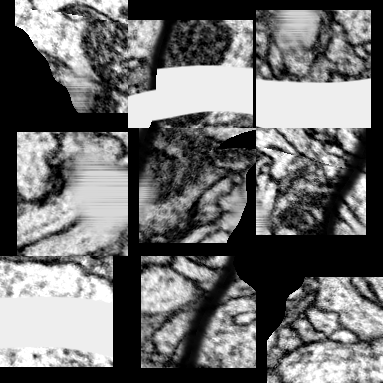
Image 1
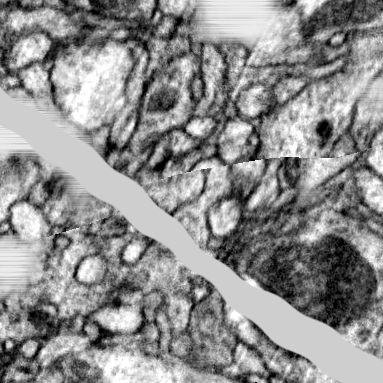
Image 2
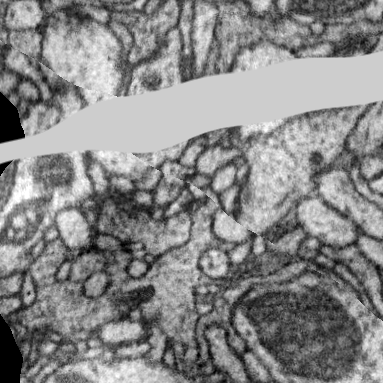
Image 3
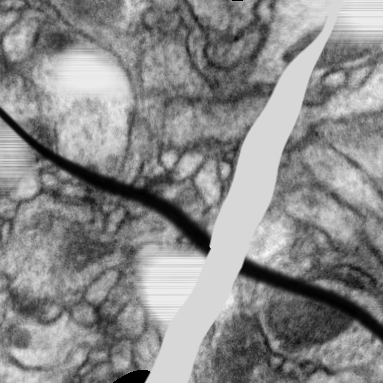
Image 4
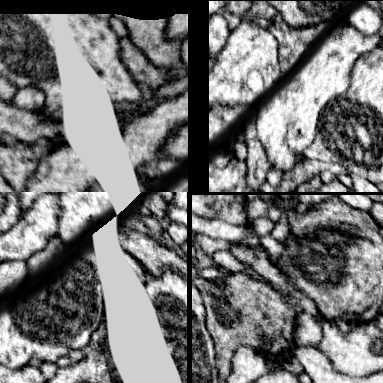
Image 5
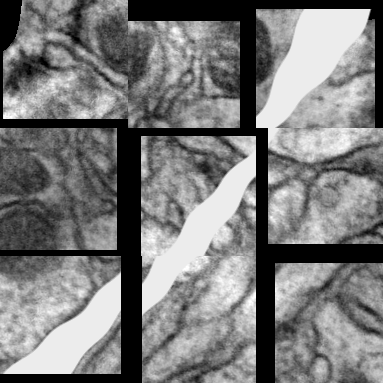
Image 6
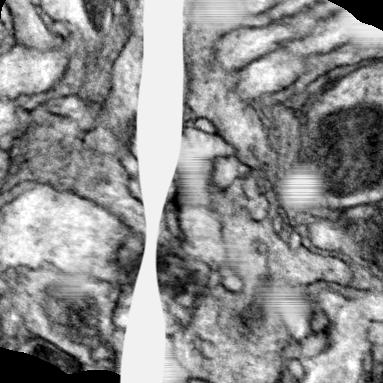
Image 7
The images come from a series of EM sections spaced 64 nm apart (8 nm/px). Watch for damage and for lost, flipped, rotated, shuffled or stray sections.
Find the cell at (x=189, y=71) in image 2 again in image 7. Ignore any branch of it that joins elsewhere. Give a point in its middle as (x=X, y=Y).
(x=104, y=182)

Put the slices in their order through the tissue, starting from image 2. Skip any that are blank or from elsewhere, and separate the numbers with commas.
2, 3, 7, 4, 5, 6, 1

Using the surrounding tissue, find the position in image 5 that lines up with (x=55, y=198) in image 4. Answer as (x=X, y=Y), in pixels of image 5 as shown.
(x=324, y=206)

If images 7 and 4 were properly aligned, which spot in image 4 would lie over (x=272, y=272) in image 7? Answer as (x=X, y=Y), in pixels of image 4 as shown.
(x=138, y=251)

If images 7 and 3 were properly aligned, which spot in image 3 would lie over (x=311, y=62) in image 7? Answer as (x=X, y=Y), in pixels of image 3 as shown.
(x=341, y=244)

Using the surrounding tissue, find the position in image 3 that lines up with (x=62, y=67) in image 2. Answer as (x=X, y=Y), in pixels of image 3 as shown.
(x=53, y=40)

